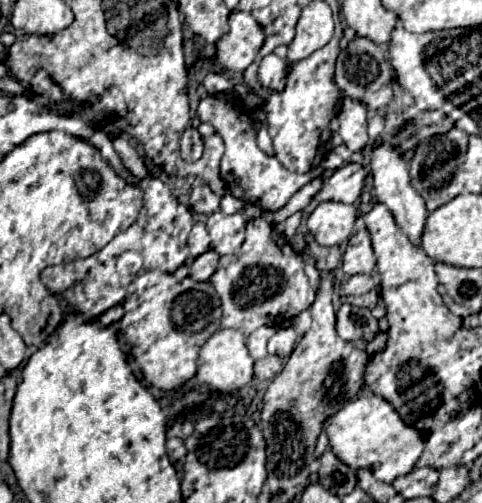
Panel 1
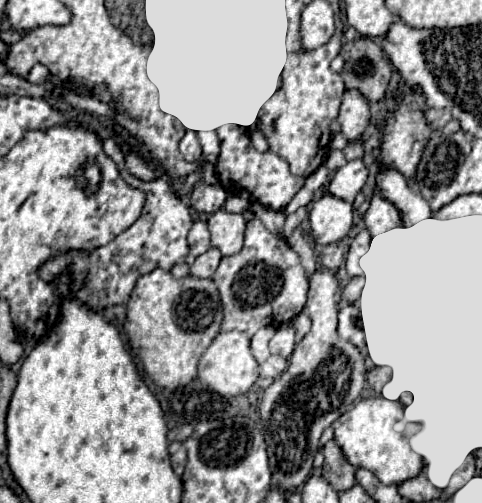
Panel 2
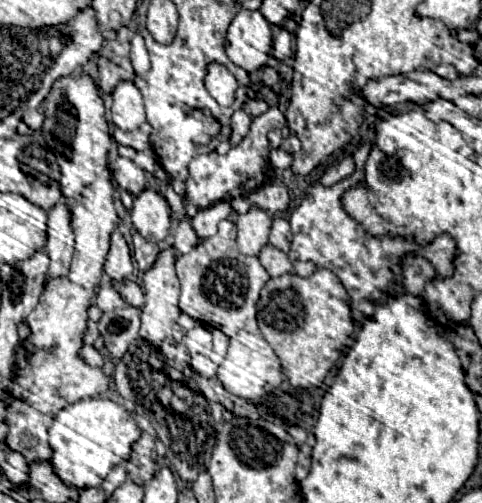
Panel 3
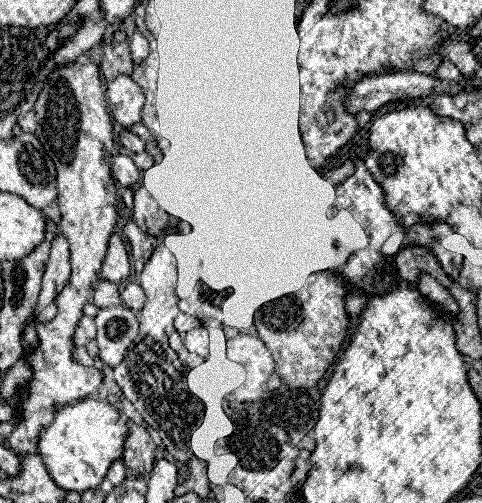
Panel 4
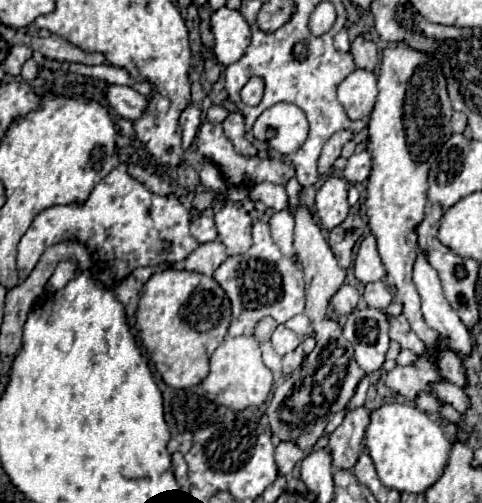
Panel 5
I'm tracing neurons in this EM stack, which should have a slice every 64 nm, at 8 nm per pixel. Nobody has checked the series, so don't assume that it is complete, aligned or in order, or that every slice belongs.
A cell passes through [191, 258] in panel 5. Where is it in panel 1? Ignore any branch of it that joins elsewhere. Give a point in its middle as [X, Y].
[202, 270]

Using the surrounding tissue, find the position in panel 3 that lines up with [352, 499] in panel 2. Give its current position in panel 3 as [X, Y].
[129, 499]

